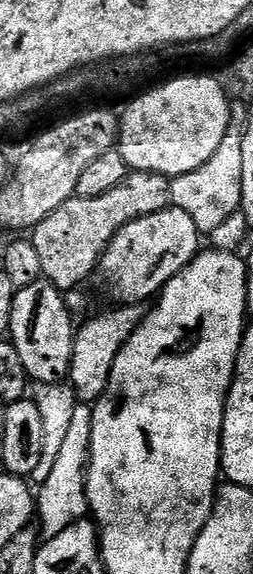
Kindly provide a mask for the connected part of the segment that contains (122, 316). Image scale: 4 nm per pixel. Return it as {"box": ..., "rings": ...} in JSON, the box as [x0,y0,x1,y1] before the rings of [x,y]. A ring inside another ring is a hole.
{"box":[69,305,147,404],"rings":[[[122,305],[118,311],[106,311],[95,319],[77,328],[74,337],[74,352],[70,366],[69,384],[74,388],[79,400],[83,403],[95,404],[108,385],[108,377],[112,373],[112,365],[120,353],[120,349],[132,337],[132,333],[146,318],[147,308],[142,305]]]}

